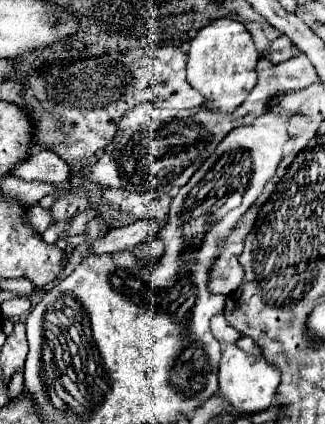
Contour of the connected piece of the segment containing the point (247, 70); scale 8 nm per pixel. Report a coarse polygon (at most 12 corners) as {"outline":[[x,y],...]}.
{"outline":[[245,26],[197,30],[187,82],[209,108],[233,112],[257,84],[259,52]]}

